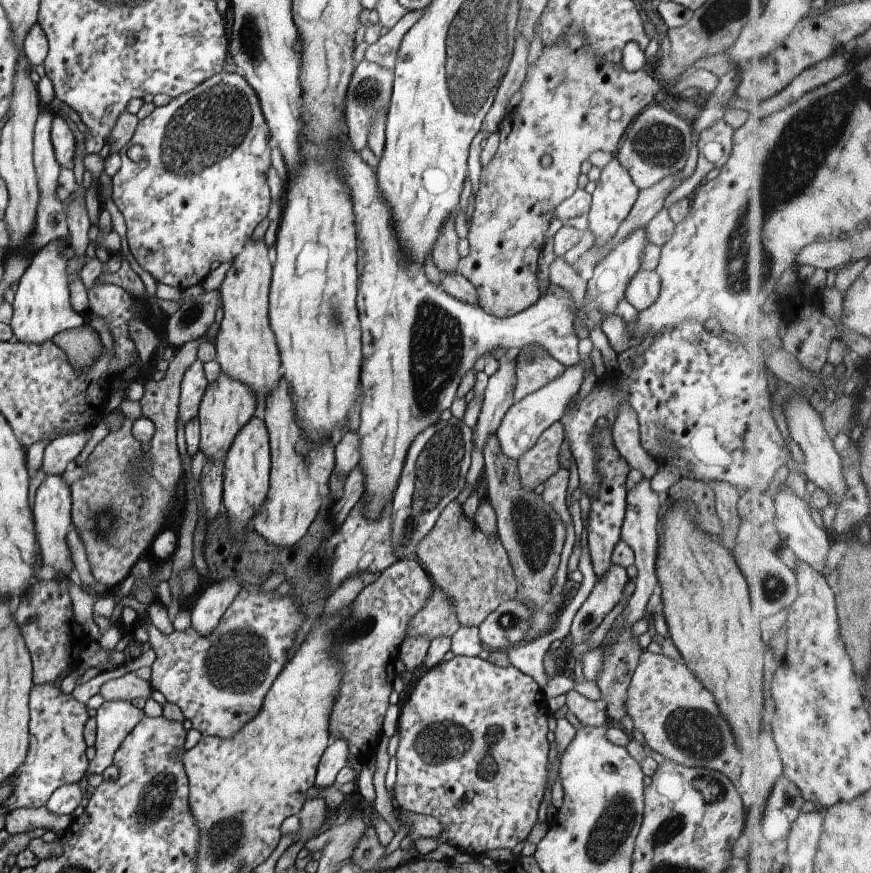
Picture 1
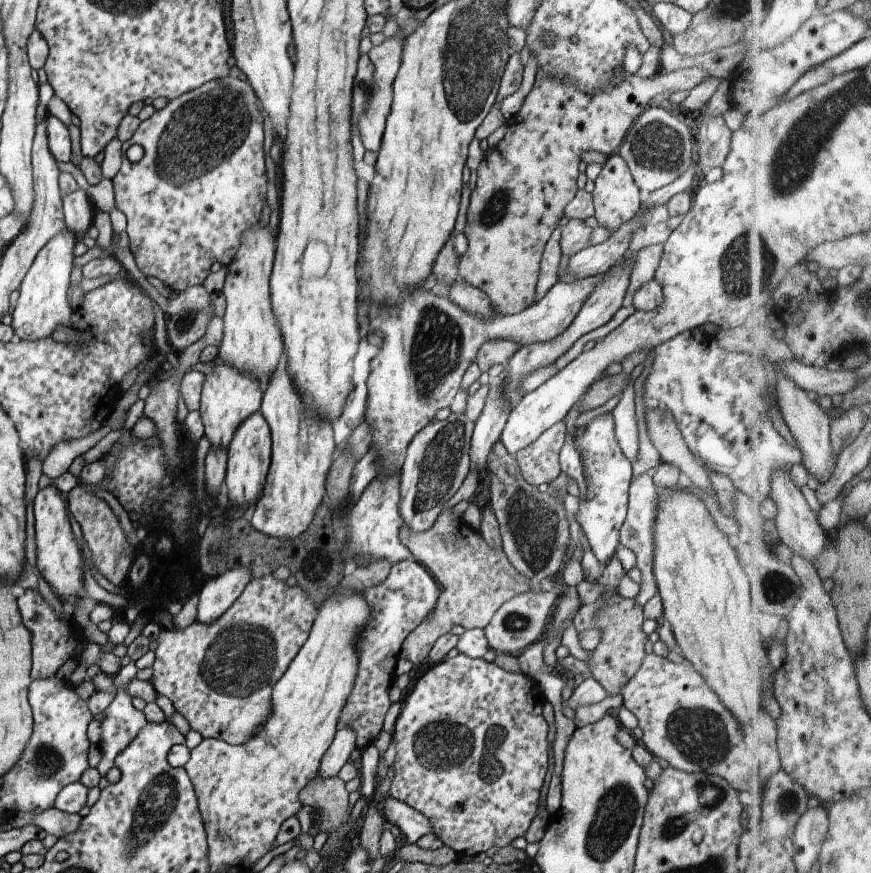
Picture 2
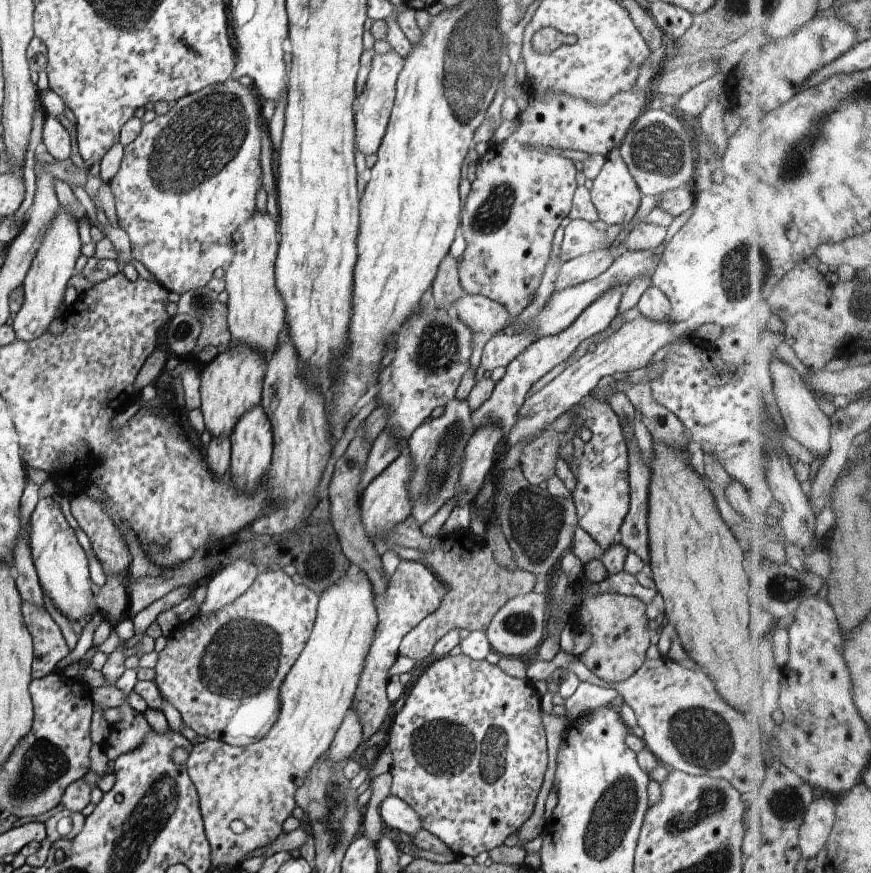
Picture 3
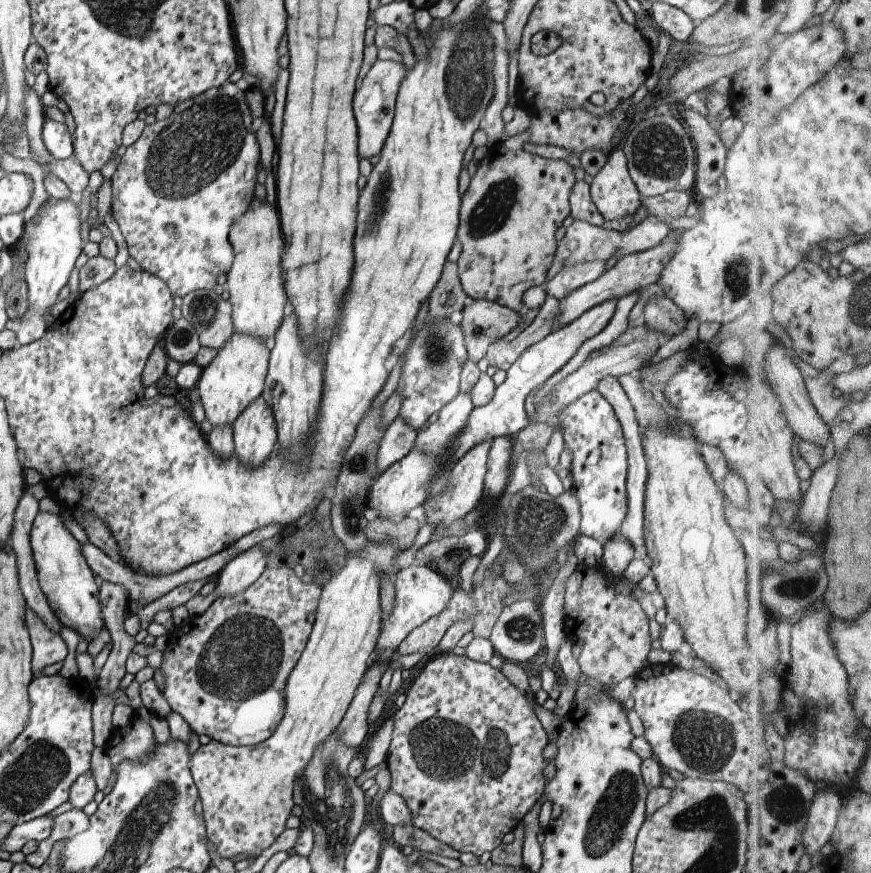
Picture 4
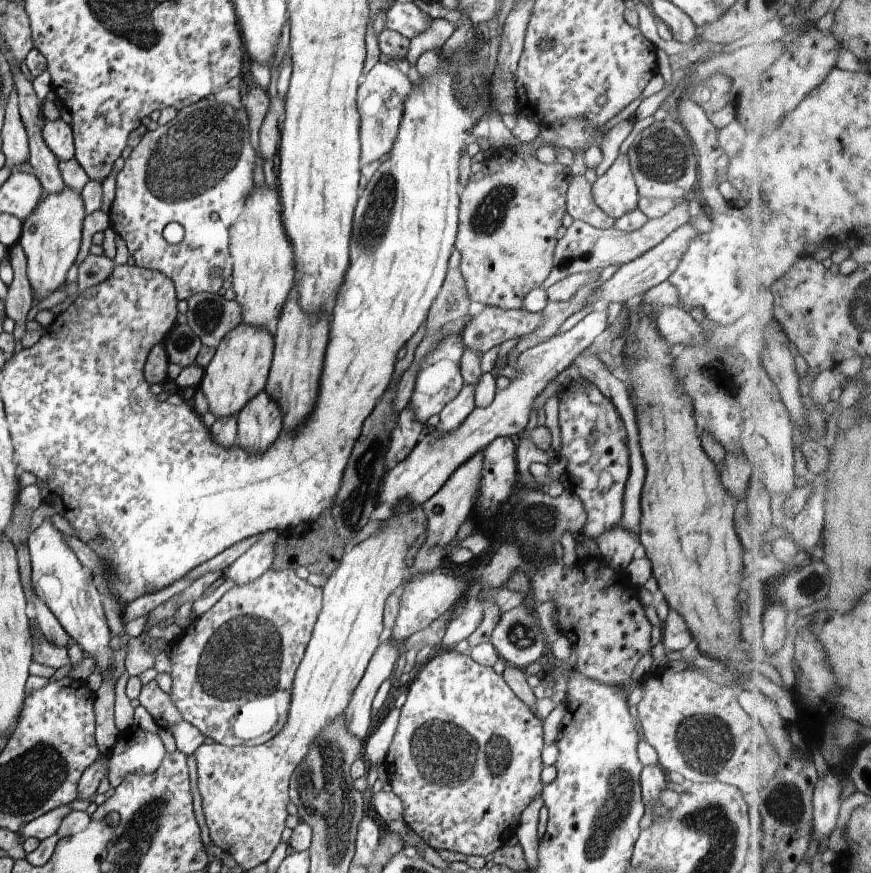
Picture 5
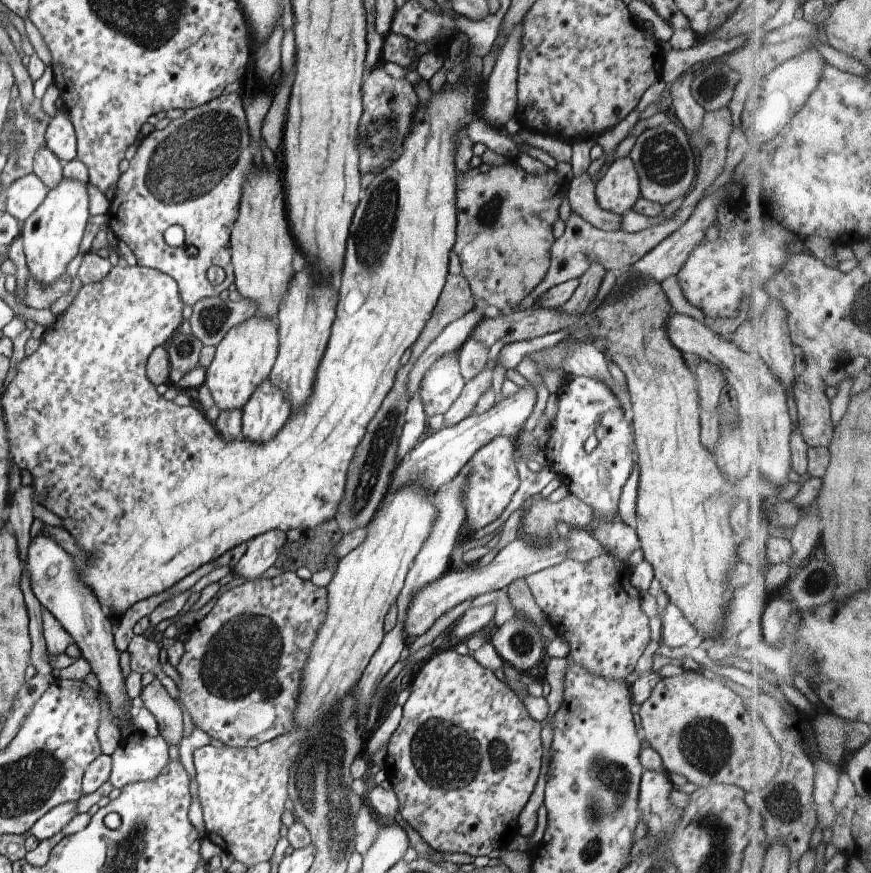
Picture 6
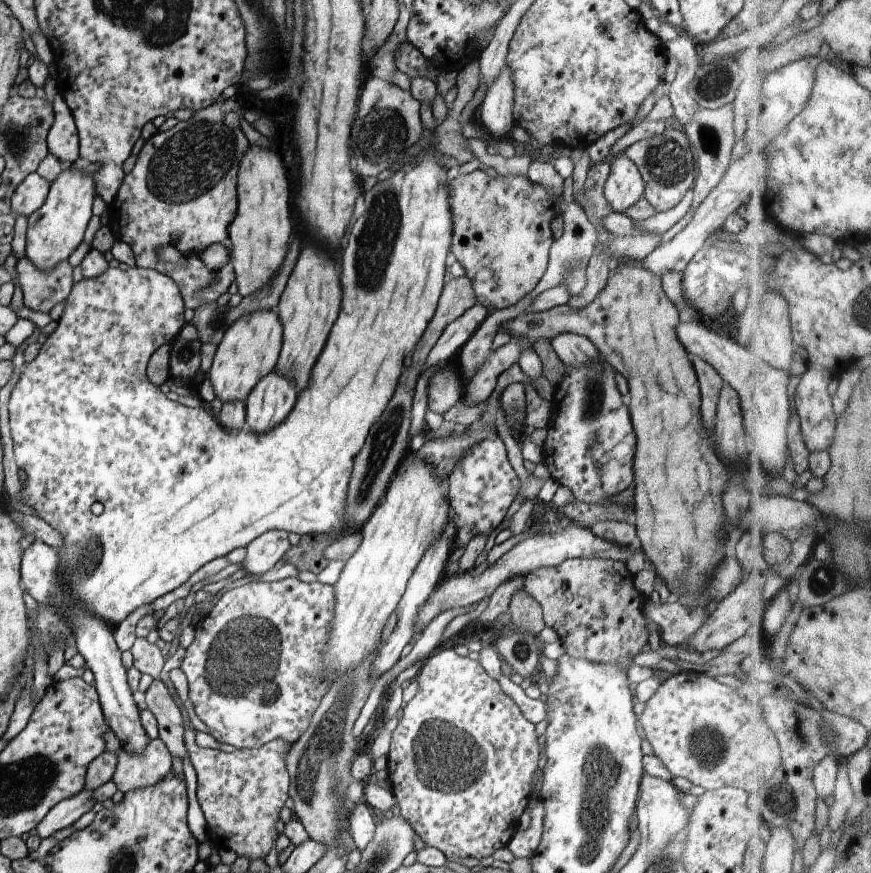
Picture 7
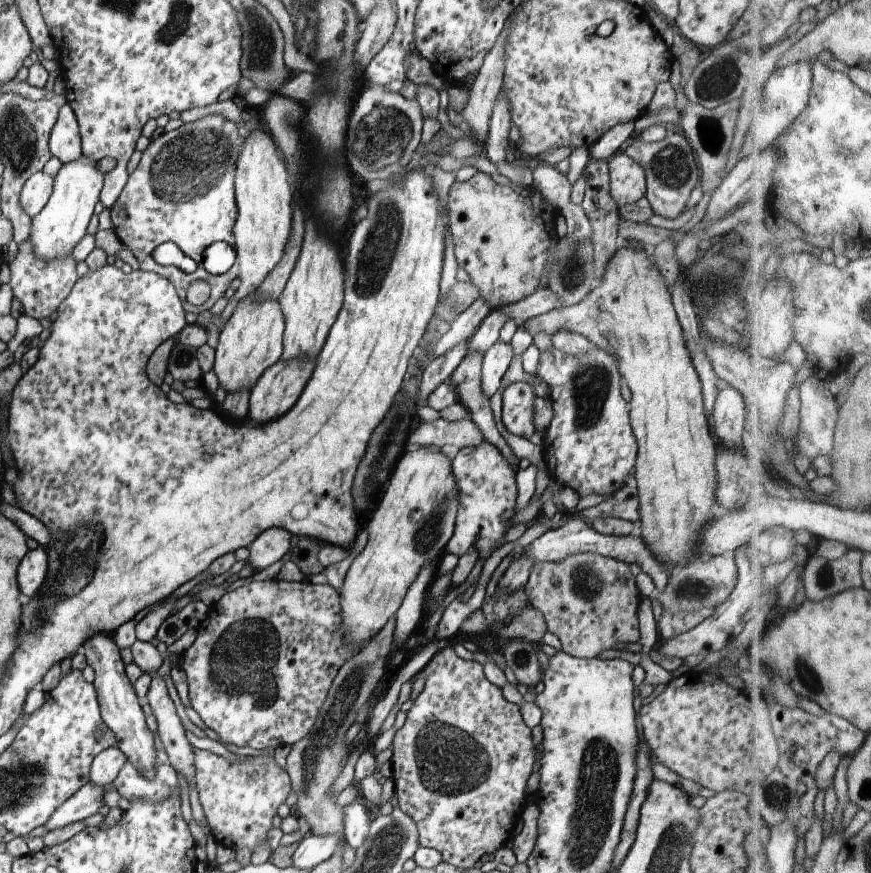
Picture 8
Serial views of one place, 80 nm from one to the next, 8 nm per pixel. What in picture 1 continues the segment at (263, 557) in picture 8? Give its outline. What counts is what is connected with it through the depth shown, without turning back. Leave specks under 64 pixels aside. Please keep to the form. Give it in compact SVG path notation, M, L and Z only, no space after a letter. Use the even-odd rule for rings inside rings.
M236 578L210 584L204 592L195 596L194 599L198 600L190 602L191 627L202 636L210 636L240 590L240 582Z

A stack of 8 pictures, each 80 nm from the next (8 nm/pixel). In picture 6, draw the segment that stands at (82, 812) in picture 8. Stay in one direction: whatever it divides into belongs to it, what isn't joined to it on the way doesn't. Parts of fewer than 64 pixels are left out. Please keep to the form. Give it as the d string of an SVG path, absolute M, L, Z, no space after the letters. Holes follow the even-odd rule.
M77 801L56 805L34 823L28 834L34 835L39 841L52 838L79 813L76 806L78 806Z

